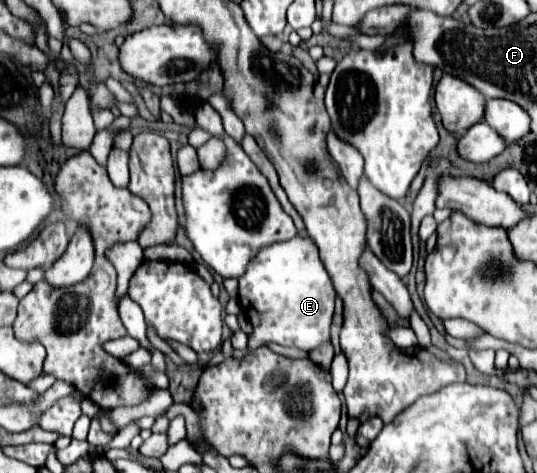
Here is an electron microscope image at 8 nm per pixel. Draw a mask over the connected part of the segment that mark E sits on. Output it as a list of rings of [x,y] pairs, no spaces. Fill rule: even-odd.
[[[297,235],[289,241],[263,247],[249,263],[247,273],[239,277],[239,303],[253,321],[253,333],[245,349],[233,349],[235,359],[271,341],[305,351],[319,347],[329,339],[335,289],[319,259],[317,245],[309,237]]]

